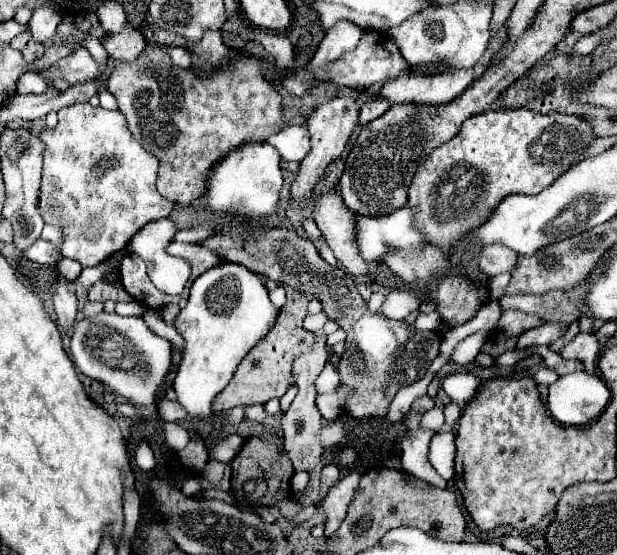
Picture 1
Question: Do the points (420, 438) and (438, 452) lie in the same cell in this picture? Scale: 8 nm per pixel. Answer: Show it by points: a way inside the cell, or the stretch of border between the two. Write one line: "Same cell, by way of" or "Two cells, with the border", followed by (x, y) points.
Two cells, with the border (436, 432), (436, 435), (432, 437), (430, 442), (428, 459), (436, 473), (446, 482)

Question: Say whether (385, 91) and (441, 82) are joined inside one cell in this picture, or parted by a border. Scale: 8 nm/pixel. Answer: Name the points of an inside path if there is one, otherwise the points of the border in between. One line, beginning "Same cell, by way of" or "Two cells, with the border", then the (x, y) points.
Same cell, by way of (419, 96)

